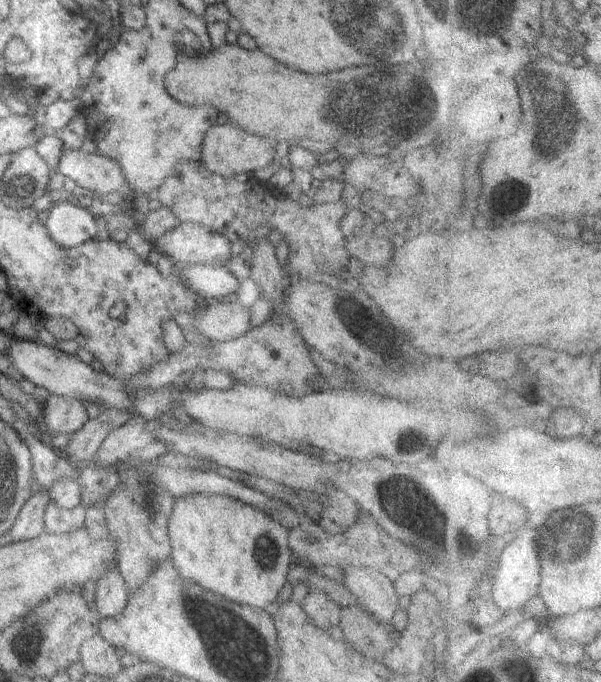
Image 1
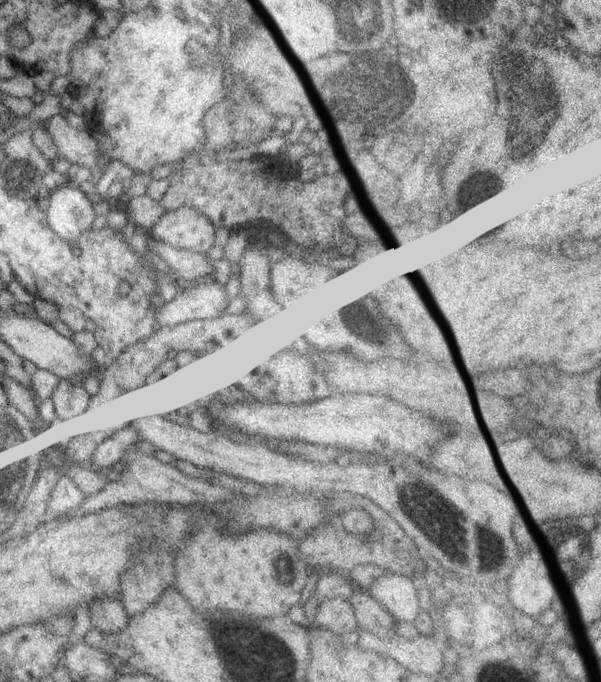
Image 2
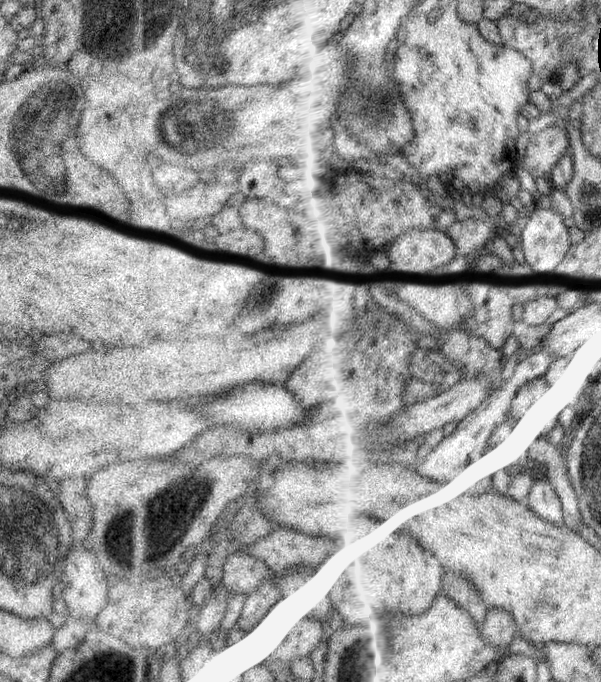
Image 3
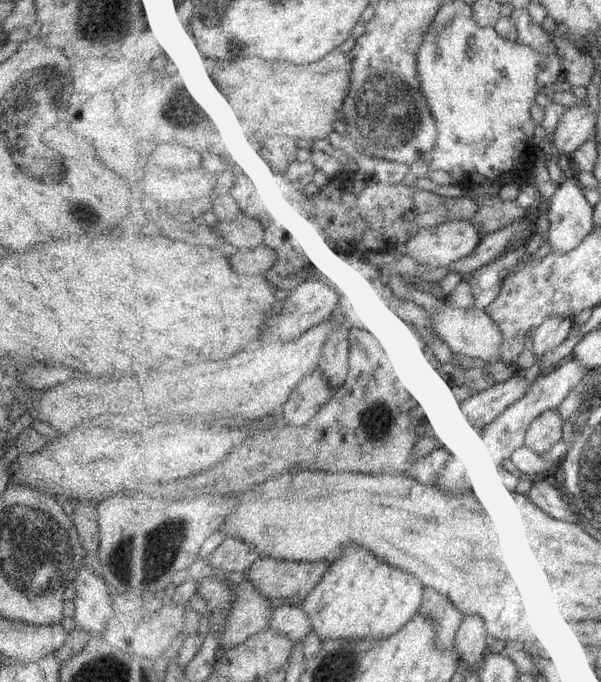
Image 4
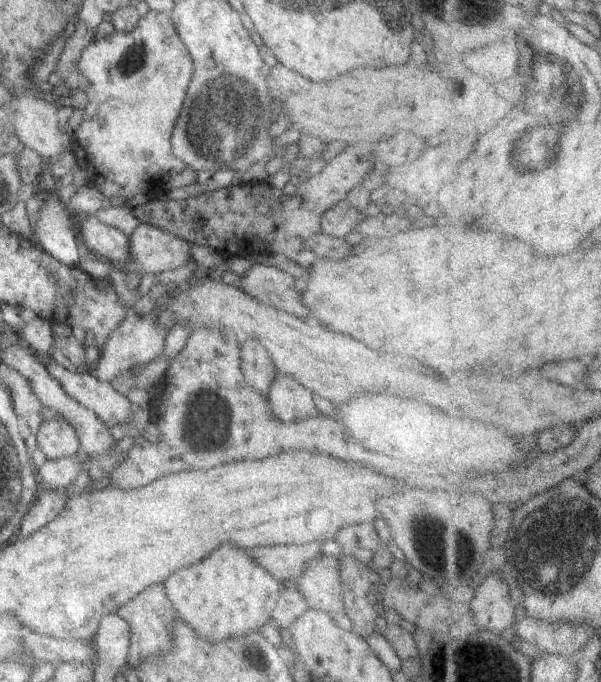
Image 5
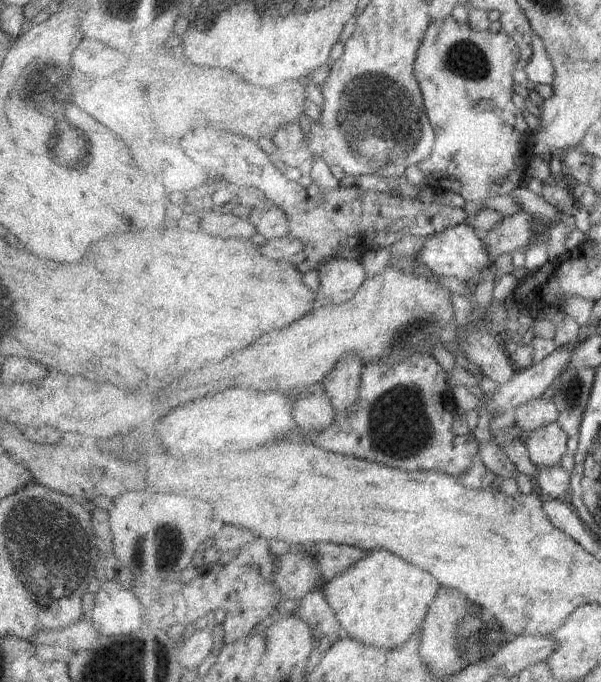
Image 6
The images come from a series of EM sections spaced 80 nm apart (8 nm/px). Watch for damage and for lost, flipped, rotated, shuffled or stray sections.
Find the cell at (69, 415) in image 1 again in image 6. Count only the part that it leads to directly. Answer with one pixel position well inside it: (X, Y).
(548, 446)

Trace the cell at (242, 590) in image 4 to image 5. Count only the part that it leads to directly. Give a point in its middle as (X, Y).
(319, 584)

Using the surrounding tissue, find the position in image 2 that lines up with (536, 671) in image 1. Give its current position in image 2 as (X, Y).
(564, 674)

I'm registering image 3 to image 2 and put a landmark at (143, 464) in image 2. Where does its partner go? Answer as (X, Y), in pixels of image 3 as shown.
(457, 444)

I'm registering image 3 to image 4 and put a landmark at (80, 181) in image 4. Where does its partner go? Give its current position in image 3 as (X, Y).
(94, 197)

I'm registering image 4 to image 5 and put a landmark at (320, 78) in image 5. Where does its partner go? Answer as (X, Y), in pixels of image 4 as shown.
(287, 69)

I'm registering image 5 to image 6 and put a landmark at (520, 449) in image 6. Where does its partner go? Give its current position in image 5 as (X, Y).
(80, 449)

